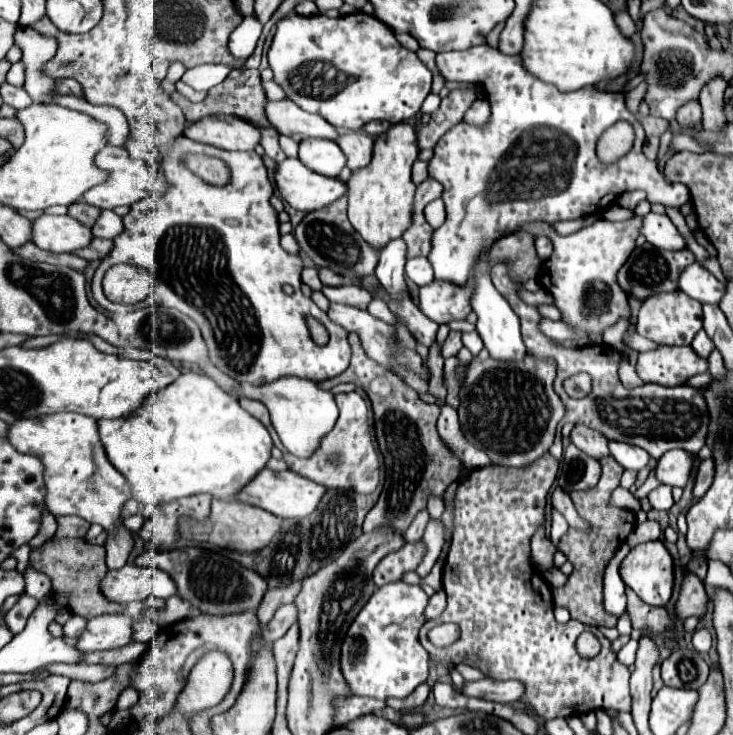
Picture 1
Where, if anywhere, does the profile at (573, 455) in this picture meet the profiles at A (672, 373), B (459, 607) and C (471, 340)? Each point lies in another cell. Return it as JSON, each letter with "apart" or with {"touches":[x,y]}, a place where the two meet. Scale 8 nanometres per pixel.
{"A":"apart","B":{"touches":[557,473]},"C":"apart"}

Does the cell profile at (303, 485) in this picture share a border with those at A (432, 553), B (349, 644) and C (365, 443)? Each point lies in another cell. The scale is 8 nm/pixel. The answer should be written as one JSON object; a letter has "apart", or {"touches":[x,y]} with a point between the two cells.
{"A":"apart","B":"apart","C":{"touches":[308,478]}}

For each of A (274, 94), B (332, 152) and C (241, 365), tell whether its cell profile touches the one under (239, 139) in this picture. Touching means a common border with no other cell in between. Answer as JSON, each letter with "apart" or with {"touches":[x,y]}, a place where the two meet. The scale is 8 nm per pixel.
{"A":"apart","B":"apart","C":{"touches":[215,146]}}

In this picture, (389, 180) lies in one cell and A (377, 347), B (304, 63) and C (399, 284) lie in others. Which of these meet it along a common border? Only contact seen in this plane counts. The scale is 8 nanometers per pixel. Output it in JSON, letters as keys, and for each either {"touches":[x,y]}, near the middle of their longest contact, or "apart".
{"A":"apart","B":{"touches":[399,122]},"C":{"touches":[388,242]}}

